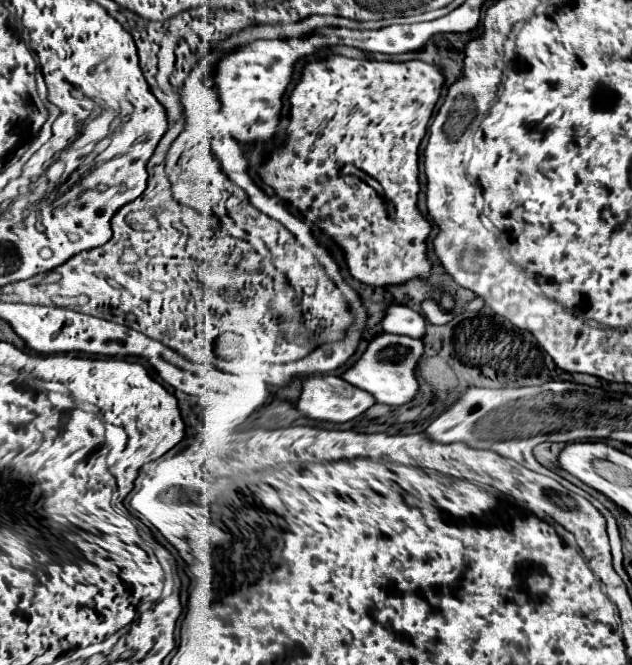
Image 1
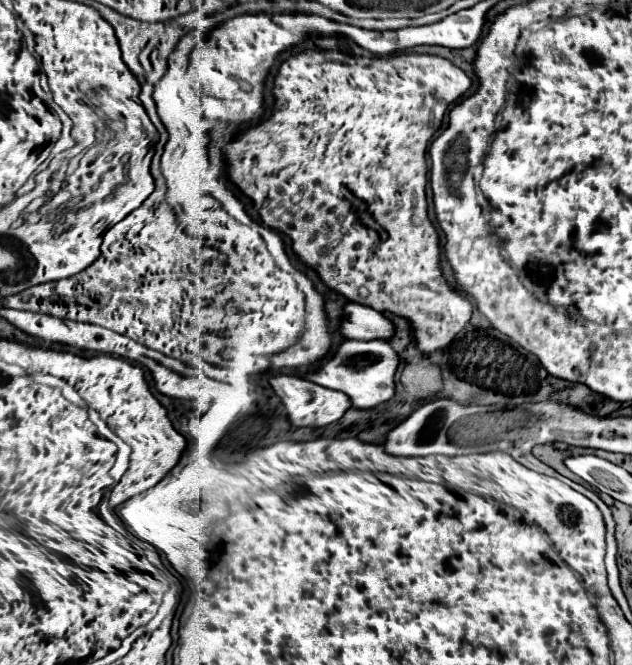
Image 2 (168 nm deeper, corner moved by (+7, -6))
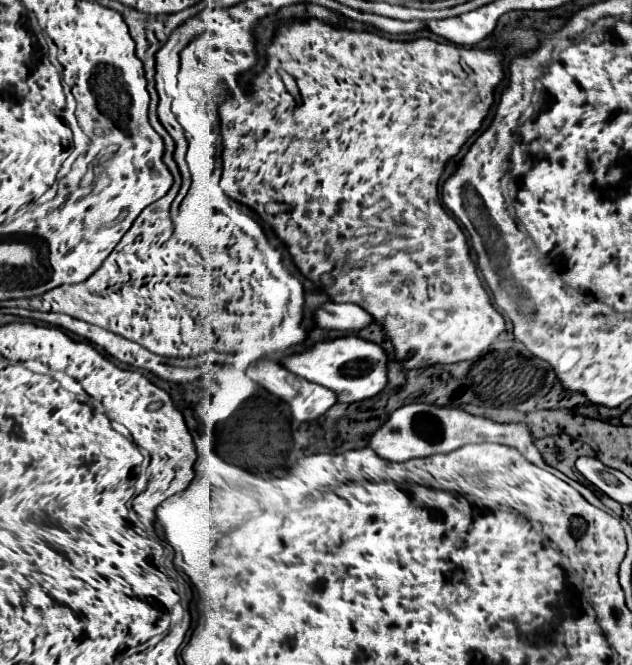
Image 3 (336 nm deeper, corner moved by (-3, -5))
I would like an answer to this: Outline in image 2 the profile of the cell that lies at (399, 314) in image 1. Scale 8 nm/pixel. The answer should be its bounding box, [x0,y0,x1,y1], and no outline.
[342,303,394,341]

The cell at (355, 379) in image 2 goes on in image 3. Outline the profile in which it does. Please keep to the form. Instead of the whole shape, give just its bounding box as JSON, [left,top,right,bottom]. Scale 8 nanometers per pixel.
[280,334,388,404]

